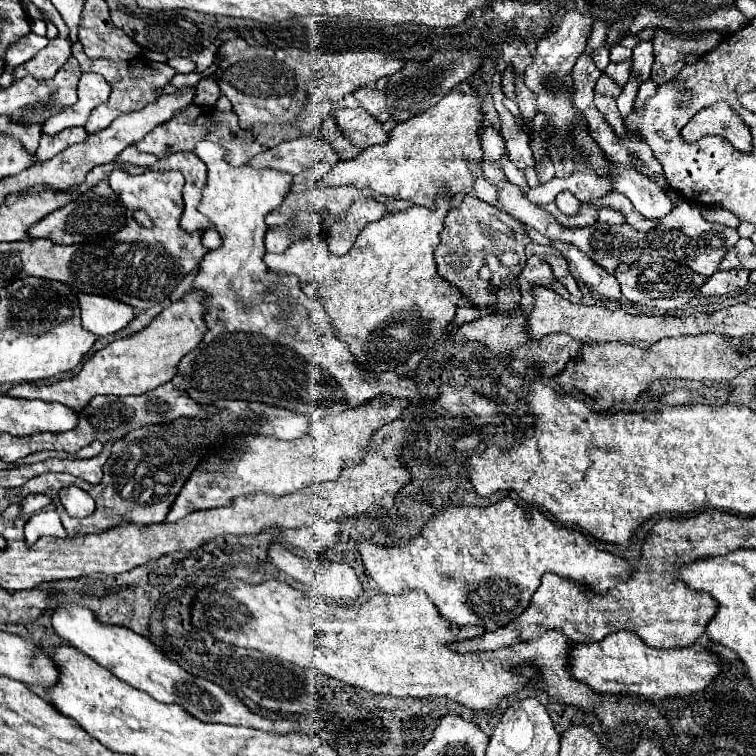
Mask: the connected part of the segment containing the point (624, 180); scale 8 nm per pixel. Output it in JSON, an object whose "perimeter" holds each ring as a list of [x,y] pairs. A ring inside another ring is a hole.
{"perimeter":[[[611,164],[611,168],[615,168],[613,176],[607,178],[611,184],[611,192],[625,194],[639,214],[643,214],[649,220],[655,220],[671,212],[673,204],[667,198],[665,190],[653,184],[647,176],[639,174],[637,170],[627,170],[615,164]]]}

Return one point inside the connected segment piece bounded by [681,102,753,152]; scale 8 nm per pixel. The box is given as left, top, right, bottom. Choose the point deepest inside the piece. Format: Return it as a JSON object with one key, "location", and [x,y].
{"location":[719,119]}

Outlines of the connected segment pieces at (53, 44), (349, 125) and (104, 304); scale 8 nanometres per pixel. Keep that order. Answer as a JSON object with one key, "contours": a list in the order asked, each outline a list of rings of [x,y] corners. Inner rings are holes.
{"contours":[[[[53,16],[53,24],[59,30],[57,38],[49,40],[49,44],[27,64],[21,64],[19,68],[11,68],[11,74],[15,80],[19,80],[23,76],[37,76],[41,80],[47,80],[47,78],[55,76],[55,72],[67,62],[67,58],[71,56],[69,28],[61,20],[61,16]]],[[[363,108],[335,110],[335,122],[345,138],[359,148],[385,142],[385,126]]],[[[77,294],[81,306],[81,320],[83,328],[93,332],[95,336],[109,336],[119,332],[129,324],[135,316],[129,304],[123,304],[113,298],[95,296],[95,294]]]]}

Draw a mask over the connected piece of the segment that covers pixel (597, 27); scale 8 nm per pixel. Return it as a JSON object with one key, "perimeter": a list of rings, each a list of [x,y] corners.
{"perimeter":[[[599,20],[593,22],[593,30],[591,30],[591,36],[587,40],[587,48],[585,48],[585,54],[593,54],[597,48],[603,48],[605,46],[605,38],[607,38],[607,26]]]}

